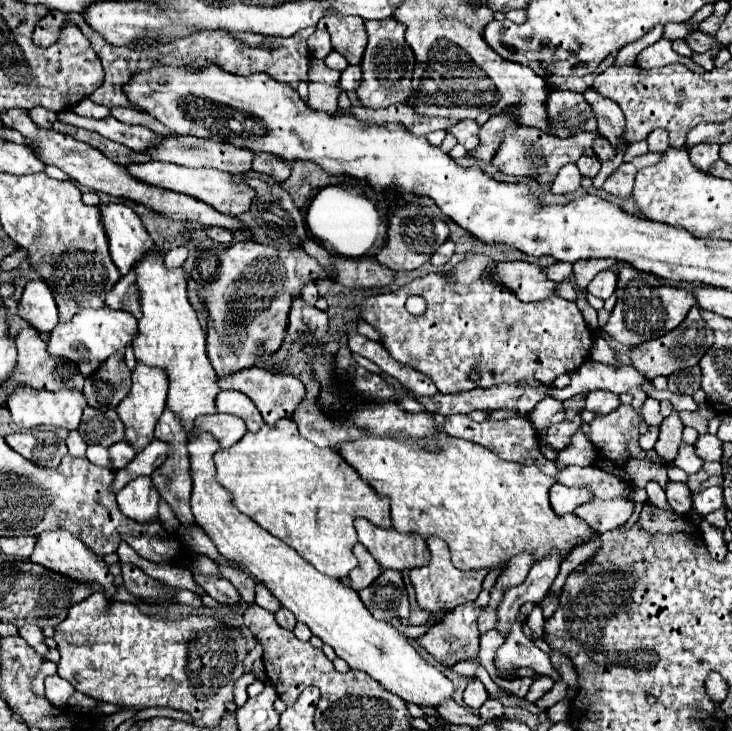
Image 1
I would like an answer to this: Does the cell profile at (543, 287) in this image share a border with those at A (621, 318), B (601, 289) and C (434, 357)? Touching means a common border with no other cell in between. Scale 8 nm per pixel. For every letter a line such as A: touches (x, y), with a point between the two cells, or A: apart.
A: apart
B: apart
C: touches (512, 291)

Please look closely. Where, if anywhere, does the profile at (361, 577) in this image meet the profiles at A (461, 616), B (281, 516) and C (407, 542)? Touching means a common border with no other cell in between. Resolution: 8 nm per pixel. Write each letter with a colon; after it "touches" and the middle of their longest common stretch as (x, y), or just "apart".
A: apart
B: touches (355, 557)
C: touches (371, 554)

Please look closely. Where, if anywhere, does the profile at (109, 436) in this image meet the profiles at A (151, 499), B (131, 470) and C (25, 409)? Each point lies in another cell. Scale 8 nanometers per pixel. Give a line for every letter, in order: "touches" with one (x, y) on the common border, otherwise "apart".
A: apart
B: apart
C: touches (81, 417)

